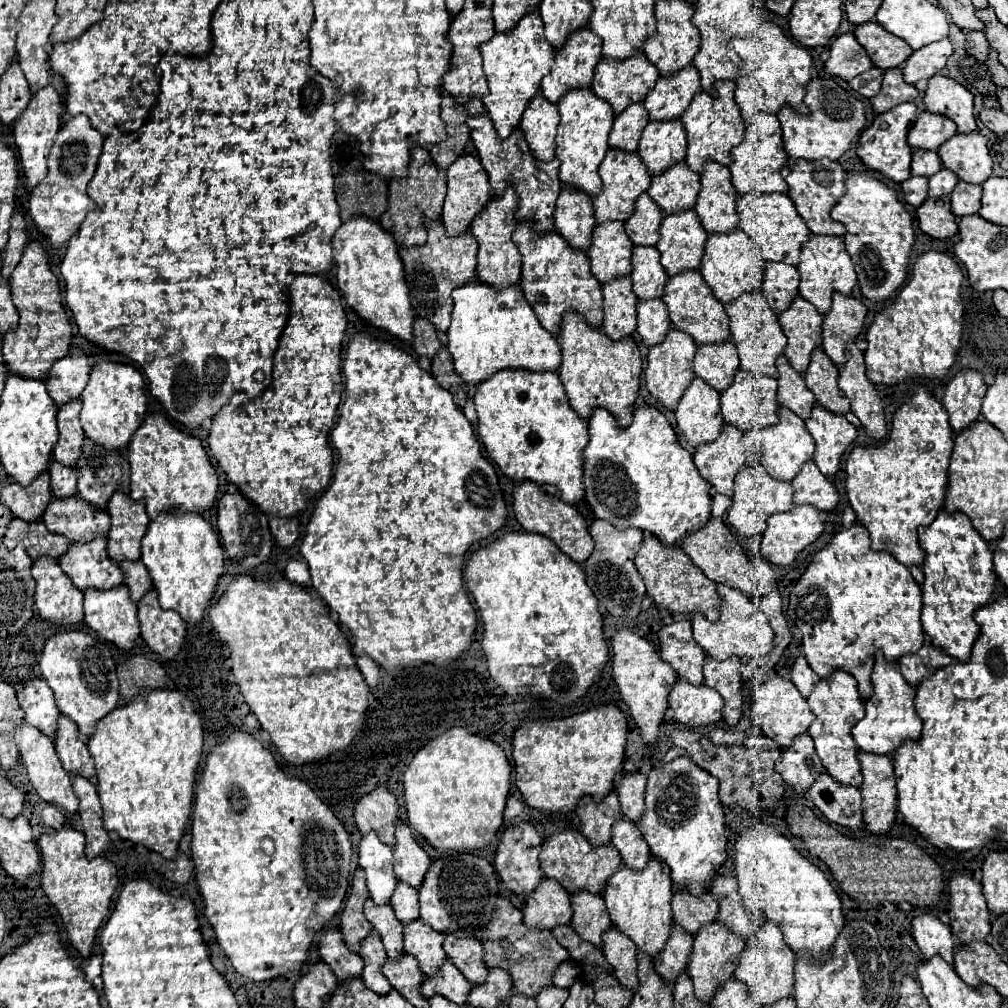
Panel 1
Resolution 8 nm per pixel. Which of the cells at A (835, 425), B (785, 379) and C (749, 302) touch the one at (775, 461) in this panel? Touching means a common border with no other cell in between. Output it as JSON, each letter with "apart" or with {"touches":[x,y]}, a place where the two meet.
{"A":{"touches":[812,438]},"B":{"touches":[792,411]},"C":"apart"}

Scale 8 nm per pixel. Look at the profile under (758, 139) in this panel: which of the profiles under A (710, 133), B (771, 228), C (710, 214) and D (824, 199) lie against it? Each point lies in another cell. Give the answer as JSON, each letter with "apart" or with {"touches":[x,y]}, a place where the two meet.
{"A":{"touches":[737,144]},"B":{"touches":[762,193]},"C":{"touches":[732,181]},"D":{"touches":[782,175]}}

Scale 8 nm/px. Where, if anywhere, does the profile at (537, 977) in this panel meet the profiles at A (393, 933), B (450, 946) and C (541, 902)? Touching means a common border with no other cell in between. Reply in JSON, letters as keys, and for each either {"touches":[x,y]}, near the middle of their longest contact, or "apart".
{"A":"apart","B":{"touches":[482,949]},"C":{"touches":[532,926]}}

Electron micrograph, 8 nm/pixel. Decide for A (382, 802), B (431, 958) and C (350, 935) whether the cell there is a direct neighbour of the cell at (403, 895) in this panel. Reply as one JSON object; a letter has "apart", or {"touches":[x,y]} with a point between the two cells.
{"A":"apart","B":{"touches":[411,921]},"C":"apart"}

